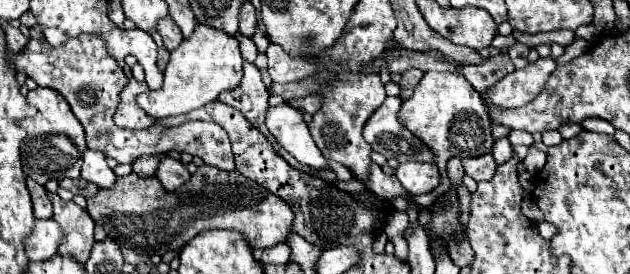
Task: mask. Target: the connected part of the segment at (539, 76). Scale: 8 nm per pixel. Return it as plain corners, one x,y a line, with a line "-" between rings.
553,57
537,59
535,63
529,63
525,69
515,69
513,73
505,75
501,81
497,81
493,87
485,91
487,107
515,109
525,103
531,103
545,87
553,69

